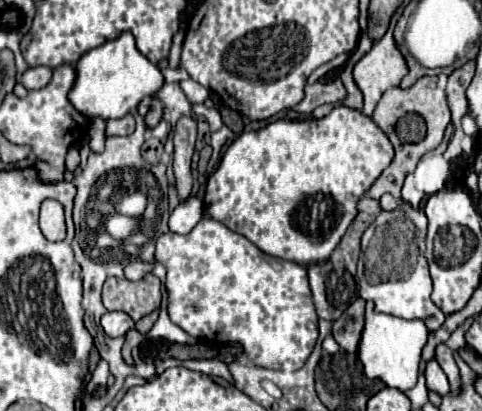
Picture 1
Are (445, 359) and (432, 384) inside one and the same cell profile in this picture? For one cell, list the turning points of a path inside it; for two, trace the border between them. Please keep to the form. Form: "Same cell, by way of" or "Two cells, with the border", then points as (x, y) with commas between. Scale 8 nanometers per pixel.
Two cells, with the border (434, 358), (438, 361), (440, 368), (442, 368), (444, 374), (446, 374), (446, 376), (448, 377), (448, 382), (450, 383), (450, 393)

